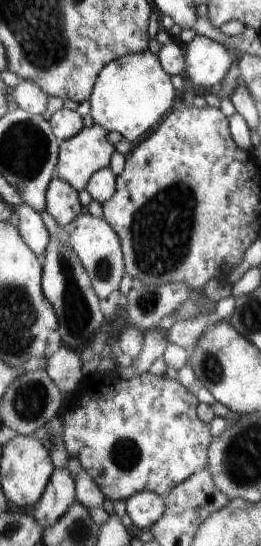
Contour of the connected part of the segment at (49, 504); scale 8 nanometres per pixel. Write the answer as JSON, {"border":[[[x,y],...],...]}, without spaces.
{"border":[[[67,466],[54,468],[41,499],[34,505],[32,516],[41,528],[52,526],[76,501],[75,477]]]}

